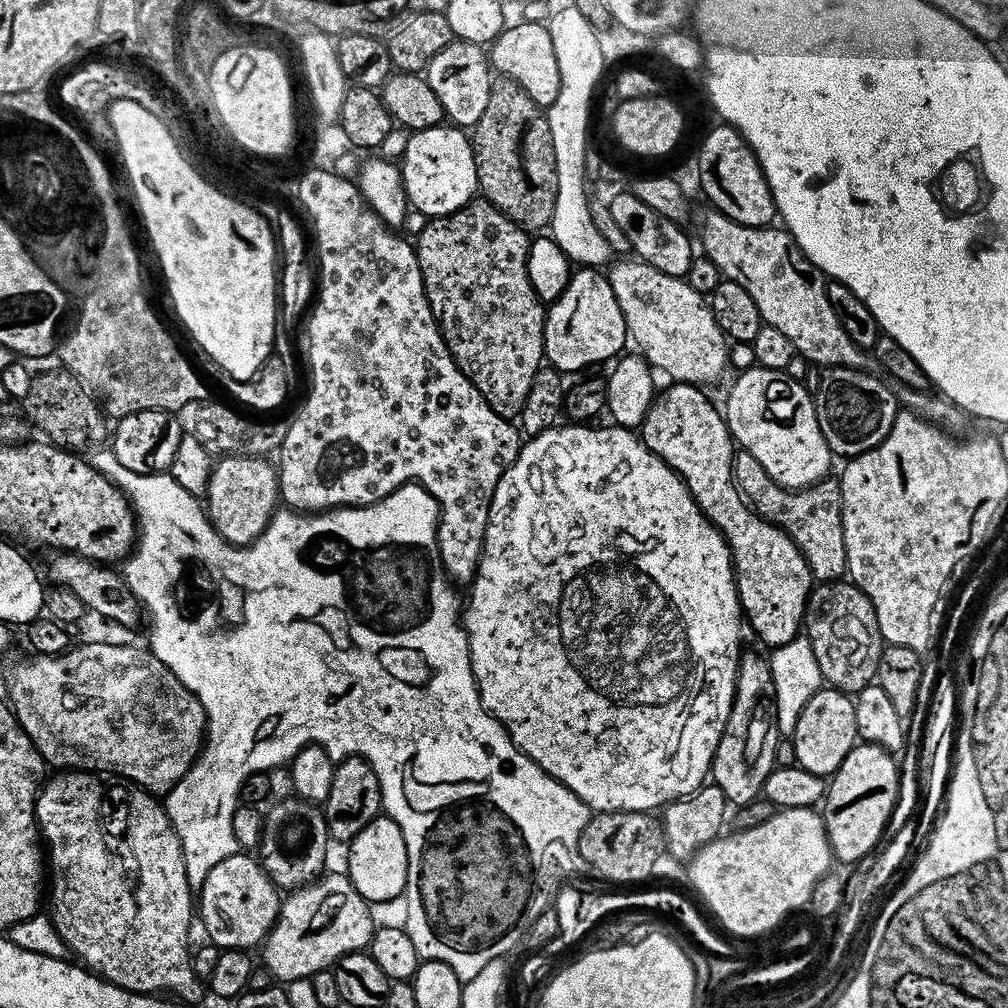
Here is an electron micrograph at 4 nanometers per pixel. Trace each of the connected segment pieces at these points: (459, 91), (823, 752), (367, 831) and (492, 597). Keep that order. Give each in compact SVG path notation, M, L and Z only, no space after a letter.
M453 39L450 46L438 50L428 63L426 79L431 90L438 96L445 117L453 125L468 130L476 125L485 113L486 102L490 99L491 86L494 79L494 68L483 47L465 40Z
M831 686L821 687L811 696L792 726L790 739L794 742L797 767L825 778L834 774L858 740L854 704L847 693Z
M387 814L375 816L364 829L347 845L348 872L347 879L362 894L362 898L373 905L384 904L387 900L403 897L404 888L408 884L408 859L406 858L406 838L402 838L402 830L398 822L394 822Z
M553 426L553 427L550 427L550 428L547 428L547 430L546 430L546 431L544 431L544 432L543 432L543 433L542 433L542 434L538 434L538 435L537 435L537 436L533 436L533 437L531 437L531 438L528 438L528 439L525 439L525 440L524 440L524 441L523 441L523 443L521 443L521 446L520 446L520 453L519 453L519 454L517 454L517 455L516 455L516 461L515 461L515 462L514 462L514 463L512 463L512 465L510 465L510 466L509 466L509 468L508 468L508 469L507 469L507 470L506 470L506 471L504 471L504 472L503 472L503 474L502 474L502 475L501 475L501 476L500 476L500 481L499 481L499 482L498 482L498 483L496 483L496 489L495 489L495 490L494 490L494 494L493 494L493 495L492 495L492 505L491 505L491 506L490 506L490 510L489 510L489 511L488 511L488 516L512 516L512 512L542 512L542 514L544 514L544 520L556 520L556 526L558 526L558 536L566 536L566 558L540 558L540 542L522 542L522 532L494 532L494 530L486 530L486 534L485 534L485 535L484 535L484 551L483 551L483 552L481 552L481 554L480 554L480 564L479 564L479 565L478 565L478 567L477 567L477 568L476 568L476 575L475 575L475 577L474 577L474 579L473 579L473 580L472 580L472 581L471 581L471 584L470 584L470 587L472 587L472 593L470 593L470 594L469 594L469 596L468 596L468 600L467 600L467 596L466 596L466 607L465 607L465 608L464 608L464 609L463 609L463 612L462 612L462 627L463 627L463 629L464 629L464 631L465 631L465 633L466 633L466 635L467 635L467 638L468 638L468 653L469 653L469 654L470 654L470 658L471 658L471 659L472 659L472 678L473 678L473 680L475 680L475 682L476 682L476 686L506 686L506 700L518 700L518 708L522 708L522 714L518 714L518 716L520 716L520 722L528 722L528 724L526 724L526 726L532 726L532 724L534 724L534 726L544 726L544 738L538 738L538 740L544 740L544 754L542 754L542 756L546 756L546 738L552 738L552 776L553 776L553 778L555 778L555 780L557 780L557 781L558 781L558 782L562 782L562 783L563 783L563 784L565 784L565 786L567 786L567 788L568 788L568 789L569 789L569 790L570 790L570 791L571 791L571 792L572 792L572 793L574 793L574 794L575 794L575 795L576 795L576 796L577 796L577 797L578 797L578 798L579 798L579 799L580 799L580 801L581 801L581 802L582 802L582 803L583 803L583 804L584 804L584 805L585 805L585 806L587 806L587 808L589 808L589 809L590 809L590 810L591 810L591 811L592 811L592 812L593 812L593 813L597 813L597 812L647 812L647 813L651 813L651 812L652 812L652 811L653 811L653 809L652 809L652 808L657 808L657 810L660 810L660 809L663 809L663 808L664 808L664 807L665 807L665 806L667 806L667 805L669 805L669 804L671 804L671 803L672 803L672 801L674 801L674 800L681 800L681 799L682 799L682 798L683 798L683 796L688 796L688 795L689 795L689 794L691 794L691 792L696 792L696 791L698 791L698 790L699 790L699 789L700 789L700 788L701 788L701 786L702 786L702 785L703 785L703 784L704 784L704 783L705 783L705 780L706 780L706 777L707 777L707 776L708 776L708 775L709 775L709 772L710 772L710 769L711 769L711 767L712 767L712 759L713 759L713 758L714 758L714 750L715 750L715 749L716 749L716 747L717 747L717 746L718 746L718 738L722 738L722 730L723 730L723 729L724 729L724 727L725 727L725 726L726 726L726 718L730 718L730 706L731 706L731 705L732 705L732 703L733 703L733 702L734 702L734 694L735 694L735 693L736 693L736 667L738 667L738 665L739 665L739 664L740 664L740 658L741 658L741 655L742 655L742 647L741 647L741 648L740 648L740 624L741 624L741 628L742 628L742 613L741 613L741 610L740 610L740 595L738 595L738 593L737 593L737 592L736 592L736 573L735 573L735 571L734 571L734 569L733 569L733 567L732 567L732 555L731 555L731 554L730 554L730 550L729 550L729 549L728 549L728 543L726 543L726 542L725 542L725 540L724 540L724 535L722 535L722 534L721 534L721 533L720 533L720 532L719 532L719 530L718 530L718 529L716 529L716 527L715 527L715 526L714 526L714 525L713 525L713 524L711 524L711 523L710 523L710 522L709 522L709 520L708 520L708 519L707 519L707 518L705 518L705 516L704 516L704 515L703 515L703 514L702 514L702 510L701 510L701 509L700 509L700 508L699 508L699 506L698 506L698 505L697 505L697 504L696 504L696 500L695 500L695 499L694 499L694 497L692 497L692 495L691 495L691 494L690 494L690 490L689 490L689 489L688 489L688 488L687 488L687 487L686 487L686 485L684 485L684 482L683 482L683 480L681 480L681 478L680 478L680 476L679 476L679 475L678 475L678 474L677 474L677 473L676 473L676 472L675 472L675 470L673 470L673 468L671 468L671 466L669 466L669 465L668 465L668 464L667 464L667 463L666 463L666 462L662 462L662 458L658 458L658 457L657 457L657 456L656 456L656 455L655 455L655 454L653 454L653 452L652 452L652 451L650 451L650 450L649 450L649 449L648 449L648 447L647 447L647 446L645 446L645 444L644 444L644 441L643 441L643 440L641 440L641 439L640 439L640 437L639 437L639 435L637 435L637 433L636 433L636 432L635 432L635 431L633 431L633 429L631 429L631 428L621 428L621 427L619 427L619 426L611 426L611 427L612 427L612 428L592 428L592 427L596 427L596 426L568 426L568 427L572 427L572 428L560 428L560 427L561 427L561 426Z

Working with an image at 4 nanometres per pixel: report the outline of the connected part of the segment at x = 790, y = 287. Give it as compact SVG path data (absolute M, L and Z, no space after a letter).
M708 210L700 224L700 244L704 247L705 254L712 259L713 266L721 272L719 275L723 279L738 282L738 286L742 286L742 290L746 290L746 294L754 298L755 304L758 305L758 314L762 314L764 323L774 326L774 330L779 330L781 334L786 334L786 338L794 342L796 355L805 356L809 365L821 364L821 369L824 370L830 368L868 370L873 367L873 357L865 349L857 346L854 338L850 338L850 334L846 334L846 330L842 328L842 322L838 322L838 314L834 314L834 306L828 297L829 281L824 273L813 266L810 258L806 258L806 254L802 254L795 238L783 227L742 226L726 218L726 214Z

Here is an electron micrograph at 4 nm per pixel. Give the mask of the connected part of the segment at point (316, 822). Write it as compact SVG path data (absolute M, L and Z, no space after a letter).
M291 799L280 800L268 813L263 813L263 832L258 845L258 856L264 870L280 890L303 888L317 879L325 871L324 859L330 845L323 811L308 800Z

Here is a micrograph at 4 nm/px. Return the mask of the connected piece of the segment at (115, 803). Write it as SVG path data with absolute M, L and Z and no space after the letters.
M64 770L56 777L45 779L39 792L36 793L36 827L40 829L43 843L46 845L46 860L50 865L50 880L52 876L52 932L60 935L60 940L73 952L75 959L81 965L87 966L101 980L107 980L109 984L117 984L127 992L139 992L141 994L168 994L173 992L180 1000L188 1004L196 1004L203 996L206 996L206 988L196 977L192 969L192 956L188 953L188 931L194 924L194 889L188 884L186 874L186 862L184 851L180 845L178 834L170 822L164 805L151 792L145 792L137 788L131 782L125 782L120 778L101 778L95 772L83 770Z

